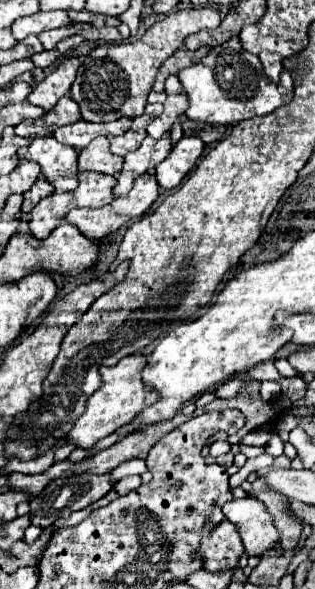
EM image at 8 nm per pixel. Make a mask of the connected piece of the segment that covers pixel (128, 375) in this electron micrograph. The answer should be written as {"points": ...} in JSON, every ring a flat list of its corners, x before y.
{"points":[[129,355,113,367,101,367,103,385,87,399,85,413,75,421,75,425,67,433,65,441,73,443,75,447,81,447,81,449,91,449,99,439,103,439,103,437,115,433,119,427,127,425,137,415,137,411,143,411,143,407,149,407,151,403,155,403,159,399,159,395,155,395,155,391,147,389,139,379,145,363,147,363,145,355]]}

